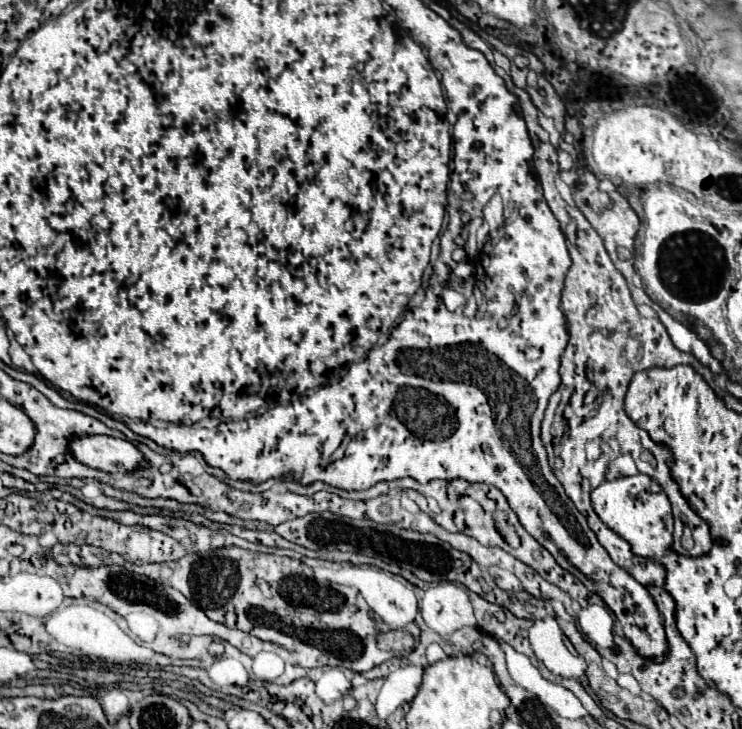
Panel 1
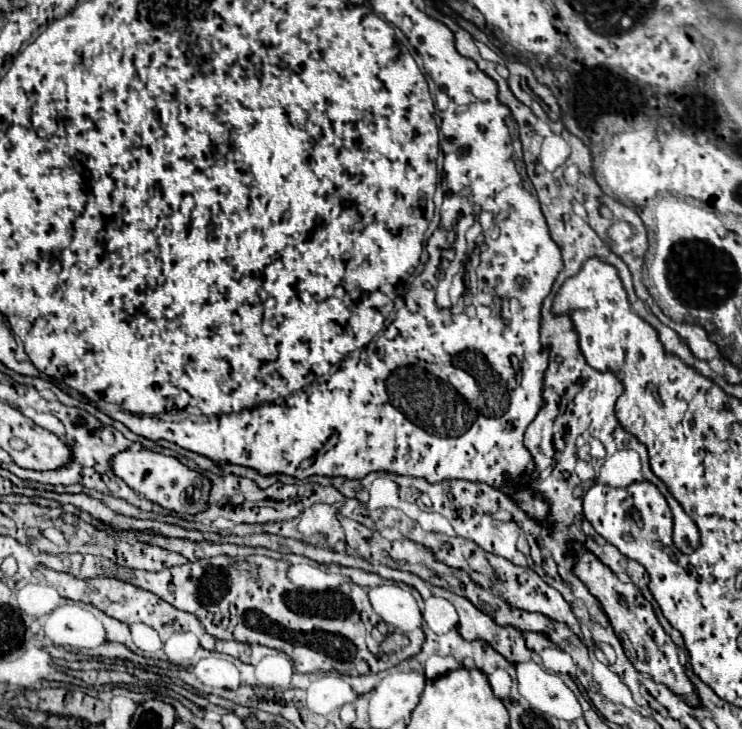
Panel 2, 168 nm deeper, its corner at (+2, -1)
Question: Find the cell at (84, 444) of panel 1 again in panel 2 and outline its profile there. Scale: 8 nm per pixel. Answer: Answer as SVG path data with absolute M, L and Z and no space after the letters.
M132 448L114 456L112 468L116 476L120 476L132 490L142 492L146 500L160 504L162 508L176 514L198 514L208 508L208 492L212 488L212 480L204 474L186 468L178 458L164 456L144 448Z

